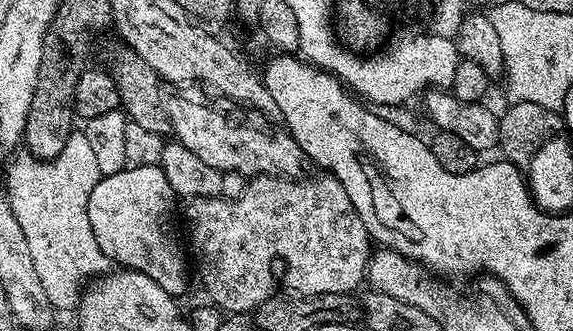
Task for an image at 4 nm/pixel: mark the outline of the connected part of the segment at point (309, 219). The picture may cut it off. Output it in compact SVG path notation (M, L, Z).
M327 172L317 173L317 178L308 178L309 176L301 177L299 180L294 178L285 178L283 176L277 176L275 174L261 174L259 176L253 177L252 182L244 191L241 192L237 198L228 198L229 196L217 196L215 198L194 198L187 203L188 206L188 234L192 237L192 250L190 246L190 254L194 259L194 270L200 273L199 285L212 297L212 305L219 306L221 311L227 312L228 314L247 314L249 312L255 311L257 306L261 306L263 302L269 298L270 295L277 293L278 287L276 286L279 282L284 282L283 289L288 292L295 292L297 294L320 294L320 293L348 293L351 294L356 290L355 286L359 282L363 283L365 281L366 275L368 273L368 260L373 257L374 254L374 242L370 237L370 226L364 223L364 214L354 208L354 204L350 202L350 196L346 194L346 188L342 188L342 184L336 177L333 177Z

